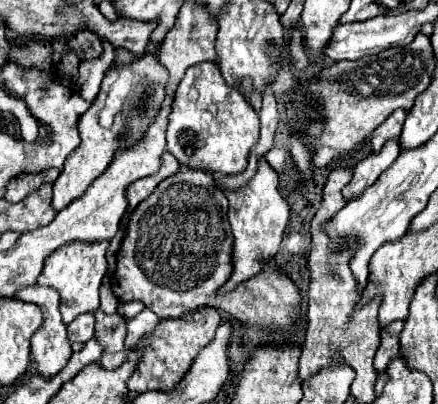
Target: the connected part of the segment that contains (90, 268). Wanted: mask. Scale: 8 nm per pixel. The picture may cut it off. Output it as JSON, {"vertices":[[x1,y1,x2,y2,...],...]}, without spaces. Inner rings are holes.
{"vertices":[[110,240,70,242,46,258,46,264,44,264,44,270,38,278,38,284,52,286,60,292,60,312,62,312,64,324,70,324,78,314,98,310,100,284,102,284,102,278,108,270,108,262,106,262,108,246,110,246]]}

